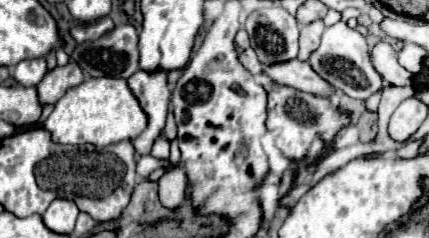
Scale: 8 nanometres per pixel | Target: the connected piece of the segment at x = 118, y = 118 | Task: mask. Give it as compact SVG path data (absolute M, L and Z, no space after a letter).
M88 78L70 88L54 106L52 114L42 124L56 144L94 144L110 146L122 140L134 140L146 128L146 114L138 108L138 100L124 80L114 78Z

